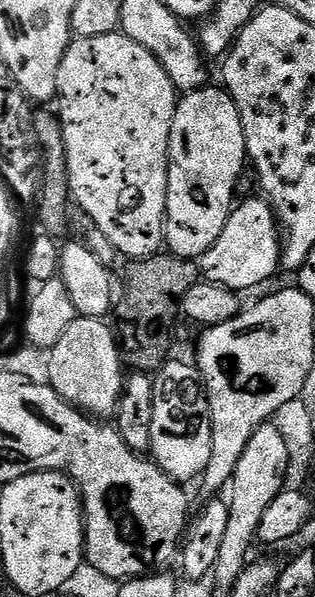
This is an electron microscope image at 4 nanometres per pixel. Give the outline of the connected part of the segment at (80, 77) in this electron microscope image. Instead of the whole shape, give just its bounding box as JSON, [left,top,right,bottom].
[56,32,178,262]

